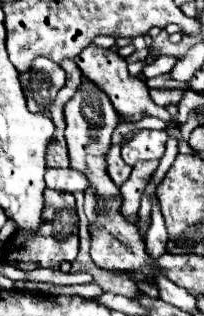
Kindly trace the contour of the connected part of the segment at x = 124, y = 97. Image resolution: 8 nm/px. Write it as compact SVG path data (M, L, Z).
M90 44L90 46L86 46L86 48L76 56L76 64L78 64L78 68L82 70L82 74L84 74L88 80L92 80L98 88L102 88L102 90L108 94L108 98L112 100L116 112L122 114L122 116L126 116L128 120L138 122L138 120L144 118L144 116L156 116L156 118L166 120L166 122L172 120L172 116L170 116L170 112L168 112L166 108L156 106L156 104L150 100L150 94L148 94L146 84L144 84L140 78L128 74L126 60L124 60L122 56L118 56L114 50L104 50L104 48L96 46L96 44Z

